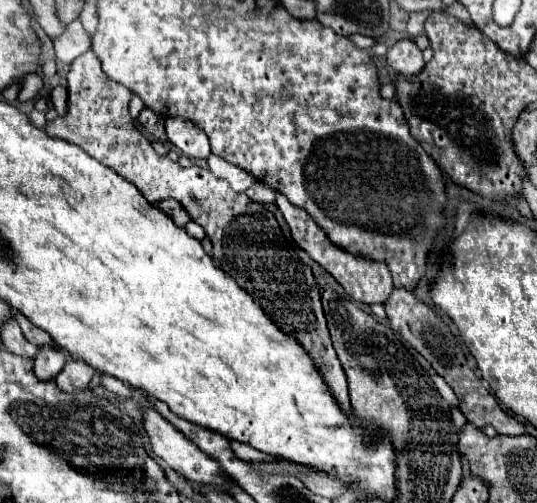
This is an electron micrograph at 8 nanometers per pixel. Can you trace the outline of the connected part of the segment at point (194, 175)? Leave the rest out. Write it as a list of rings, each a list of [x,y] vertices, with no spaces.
[[[86,50],[70,64],[68,92],[68,114],[48,122],[44,130],[52,138],[80,146],[86,154],[116,170],[122,178],[132,182],[150,204],[158,204],[164,198],[178,200],[188,210],[190,218],[206,230],[214,246],[212,258],[220,268],[264,308],[280,330],[298,338],[316,360],[340,408],[348,412],[348,382],[328,336],[318,284],[310,266],[304,264],[286,242],[274,214],[264,204],[252,202],[244,192],[234,192],[226,180],[218,180],[210,170],[200,166],[182,168],[168,156],[156,154],[152,144],[134,128],[134,120],[128,112],[132,92],[102,72],[100,60],[92,50]]]

